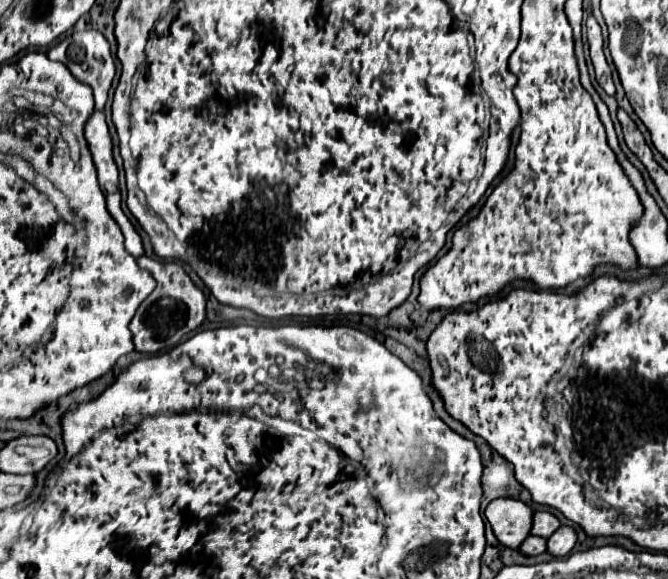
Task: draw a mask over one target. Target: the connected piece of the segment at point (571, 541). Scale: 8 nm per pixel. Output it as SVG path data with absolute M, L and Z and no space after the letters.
M561 526L559 530L555 530L551 534L551 538L547 538L547 552L551 556L557 556L557 558L563 558L571 552L571 548L575 546L575 540L577 540L577 534L573 528L569 526Z

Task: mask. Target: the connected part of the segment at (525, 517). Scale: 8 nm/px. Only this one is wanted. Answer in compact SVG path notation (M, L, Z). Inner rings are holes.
M497 498L489 502L485 516L497 536L497 540L517 550L519 544L529 536L533 524L533 510L515 498Z

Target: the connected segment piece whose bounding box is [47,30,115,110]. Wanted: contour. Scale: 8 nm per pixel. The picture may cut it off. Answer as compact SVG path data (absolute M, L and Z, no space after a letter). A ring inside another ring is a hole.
M85 30L85 32L75 32L71 36L67 36L65 40L61 40L57 46L53 46L47 56L51 60L57 60L61 64L65 64L69 68L69 72L83 84L93 88L93 96L95 96L95 110L103 110L105 102L107 102L107 92L111 88L111 80L115 76L115 62L111 58L109 52L109 42L105 40L105 36L99 30Z

